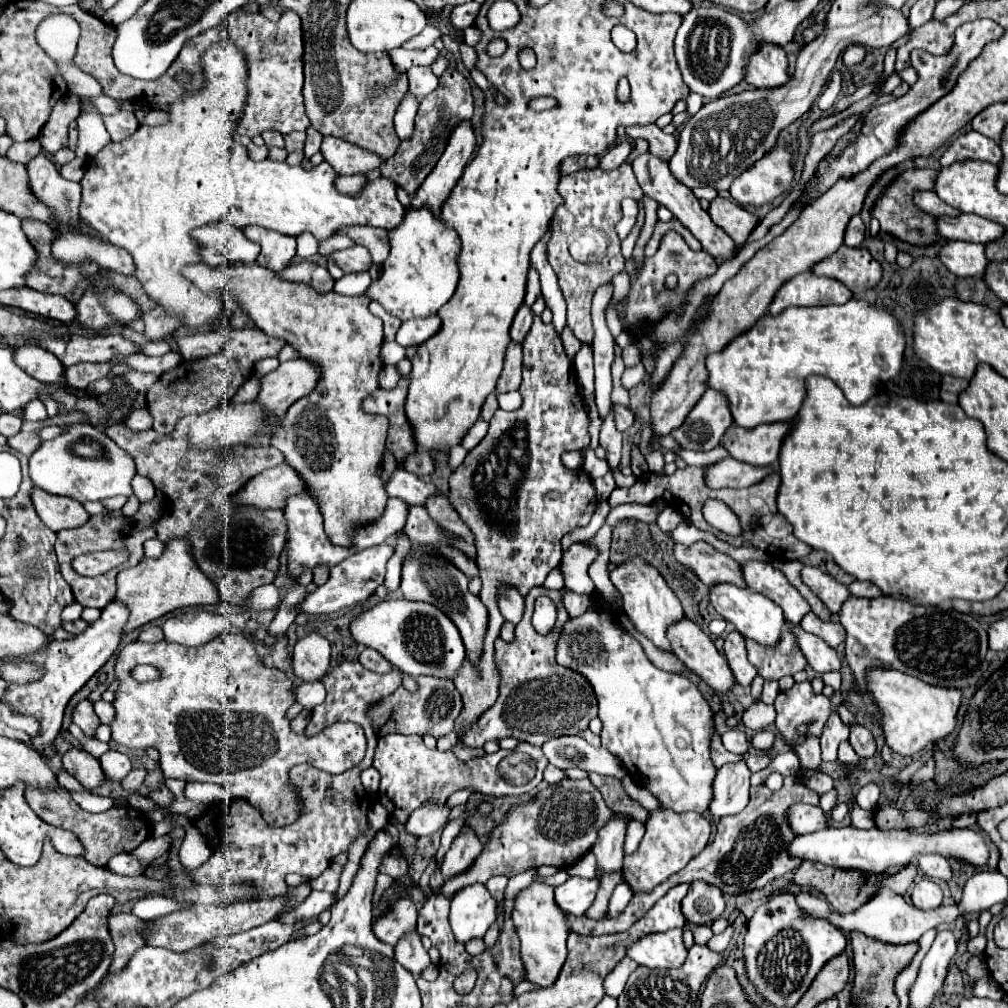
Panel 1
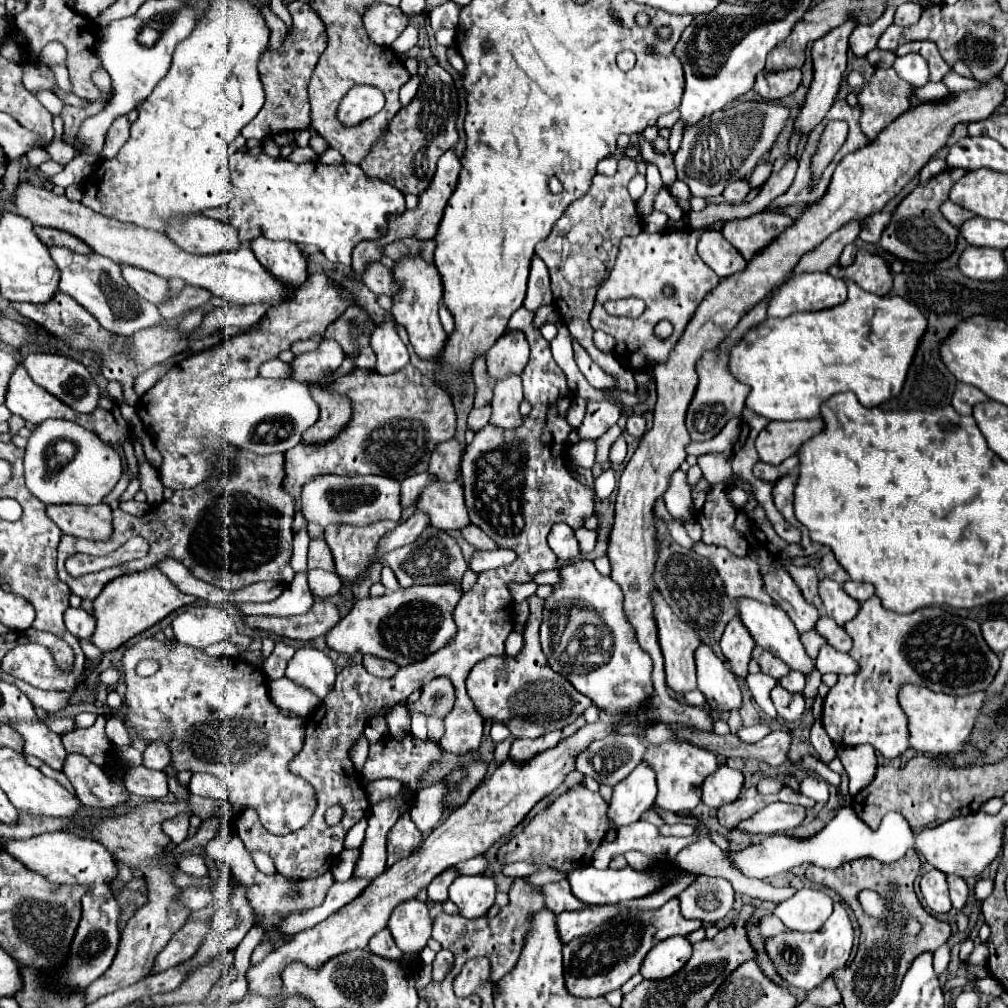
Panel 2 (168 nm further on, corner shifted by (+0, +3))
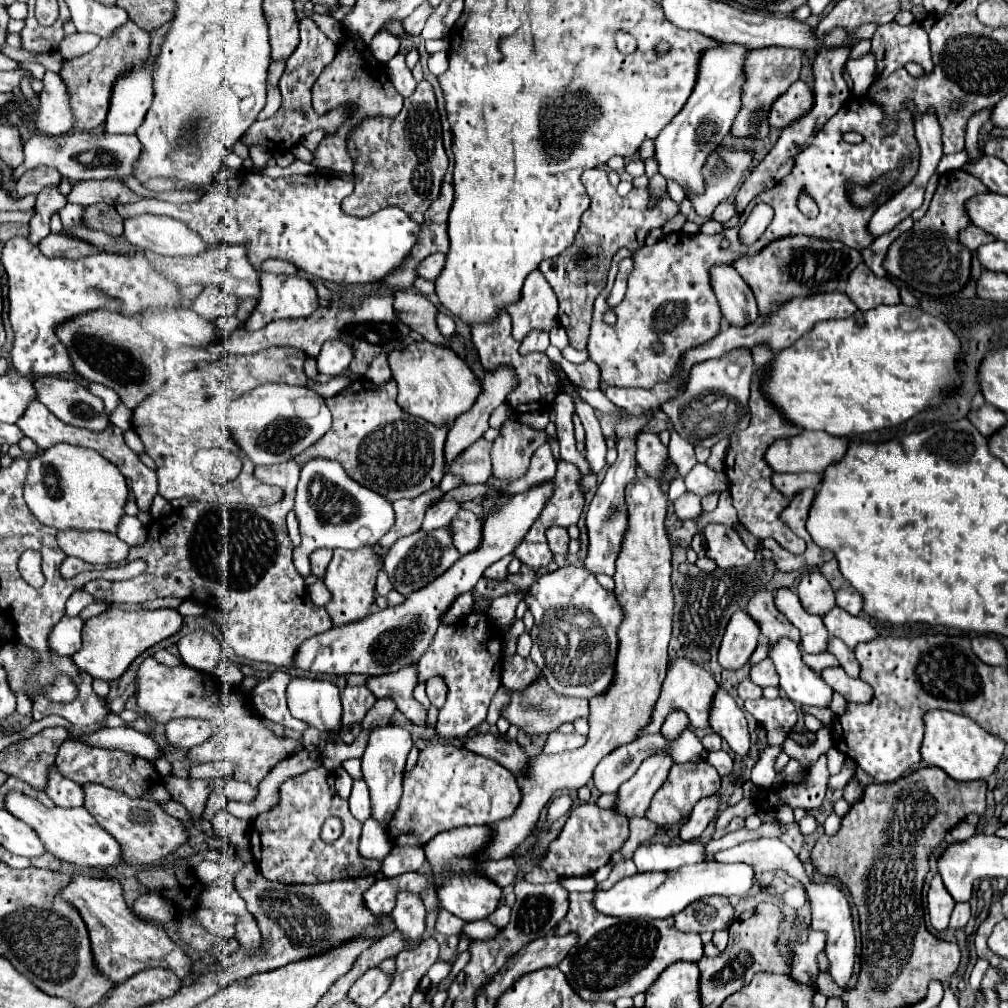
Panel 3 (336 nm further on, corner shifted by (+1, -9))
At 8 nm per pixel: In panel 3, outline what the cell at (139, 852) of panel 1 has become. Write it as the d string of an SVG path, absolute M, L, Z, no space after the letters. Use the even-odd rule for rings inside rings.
M165 776L163 782L171 798L175 802L181 802L187 808L191 822L195 824L205 810L205 802L209 794L209 780L187 780L187 778Z

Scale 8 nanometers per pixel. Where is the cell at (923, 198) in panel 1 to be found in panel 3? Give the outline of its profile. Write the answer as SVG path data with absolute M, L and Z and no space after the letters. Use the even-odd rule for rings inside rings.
M969 224L965 230L961 230L959 240L961 240L961 244L963 244L963 246L967 246L969 250L977 250L981 244L991 242L991 240L995 240L995 238L993 238L991 234L987 234L985 230L981 230L981 228L977 228L977 226Z

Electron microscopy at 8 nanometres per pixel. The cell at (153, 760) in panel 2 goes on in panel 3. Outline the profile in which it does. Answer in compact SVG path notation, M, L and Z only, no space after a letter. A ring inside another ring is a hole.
M195 718L171 720L165 726L167 744L173 748L191 748L205 742L211 736L211 724Z

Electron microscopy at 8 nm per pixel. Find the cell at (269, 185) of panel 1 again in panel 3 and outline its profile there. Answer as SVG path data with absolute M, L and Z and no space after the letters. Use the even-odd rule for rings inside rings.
M243 172L227 182L219 182L213 192L203 194L191 204L143 198L133 204L117 206L117 212L121 218L139 214L173 216L191 230L197 230L209 244L245 246L249 262L253 262L255 268L265 260L277 258L337 284L379 282L403 264L417 240L419 224L409 220L409 216L395 206L387 206L367 218L349 216L341 210L341 200L347 190L353 190L353 182L339 176L309 174L309 184L299 184L293 178L269 178L265 174Z

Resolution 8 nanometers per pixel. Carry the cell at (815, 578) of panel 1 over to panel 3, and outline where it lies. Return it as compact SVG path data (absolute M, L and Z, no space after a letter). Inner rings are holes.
M835 606L827 614L823 614L825 628L831 636L841 638L849 648L855 648L859 642L873 640L877 636L875 628L861 616L851 616L849 612Z

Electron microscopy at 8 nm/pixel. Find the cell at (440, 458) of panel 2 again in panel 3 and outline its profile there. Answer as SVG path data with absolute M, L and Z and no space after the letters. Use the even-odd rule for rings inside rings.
M477 440L453 466L449 466L449 474L461 478L465 484L483 484L491 476L491 458L489 458L491 442L487 440Z

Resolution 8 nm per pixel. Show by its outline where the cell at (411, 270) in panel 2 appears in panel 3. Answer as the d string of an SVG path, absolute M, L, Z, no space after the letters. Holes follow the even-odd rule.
M421 342L419 346L407 346L403 350L393 350L389 356L393 378L399 384L397 404L413 416L419 416L435 426L453 422L465 410L469 410L481 392L481 384L467 364L445 346L431 346L431 342Z

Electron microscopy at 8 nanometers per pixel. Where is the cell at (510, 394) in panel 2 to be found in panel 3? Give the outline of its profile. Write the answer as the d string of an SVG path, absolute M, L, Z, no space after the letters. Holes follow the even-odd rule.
M507 418L499 428L499 436L491 442L495 478L517 480L519 476L523 476L529 466L531 454L545 442L545 430L533 430L513 418Z

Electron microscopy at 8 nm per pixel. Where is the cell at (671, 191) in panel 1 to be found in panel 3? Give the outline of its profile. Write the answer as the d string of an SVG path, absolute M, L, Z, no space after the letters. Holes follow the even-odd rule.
M713 266L713 270L709 270L709 278L721 312L731 326L745 326L759 316L749 284L733 266Z

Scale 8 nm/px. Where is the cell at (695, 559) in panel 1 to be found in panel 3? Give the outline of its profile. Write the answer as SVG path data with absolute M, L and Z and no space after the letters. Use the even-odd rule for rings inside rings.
M757 590L757 594L753 594L747 606L747 614L755 618L755 622L761 628L761 634L771 642L783 636L799 642L799 630L791 622L787 622L787 618L781 612L777 612L773 604L773 594L769 590Z

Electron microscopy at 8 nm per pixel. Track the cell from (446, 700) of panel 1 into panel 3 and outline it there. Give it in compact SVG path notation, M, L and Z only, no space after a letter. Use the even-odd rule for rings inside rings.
M429 678L427 680L427 696L431 700L431 704L441 710L445 706L445 698L447 698L447 686L443 682L443 678Z

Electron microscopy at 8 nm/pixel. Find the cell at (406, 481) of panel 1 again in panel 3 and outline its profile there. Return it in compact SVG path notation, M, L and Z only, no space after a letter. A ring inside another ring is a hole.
M461 508L457 512L457 518L453 518L453 522L449 522L447 530L451 532L453 544L461 554L473 552L481 542L481 522L473 512L469 512L465 508Z

